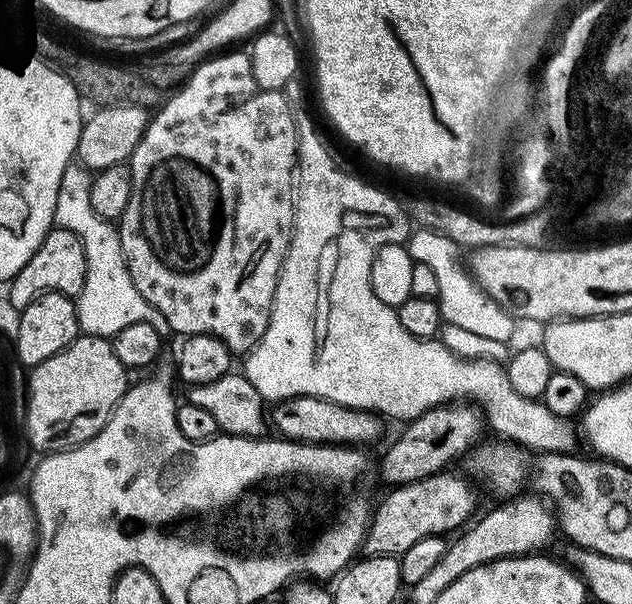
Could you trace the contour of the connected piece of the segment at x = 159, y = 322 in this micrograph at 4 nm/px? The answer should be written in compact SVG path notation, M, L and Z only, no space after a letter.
M81 164L67 166L60 180L60 192L56 196L54 209L55 223L75 234L80 244L84 244L86 275L84 288L76 296L79 331L91 338L110 340L116 332L120 332L120 328L128 328L128 324L147 322L156 328L158 334L165 335L170 330L168 320L164 320L164 316L160 316L160 312L152 308L144 296L140 296L136 284L132 284L115 223L102 218L92 208L91 177L91 171Z

